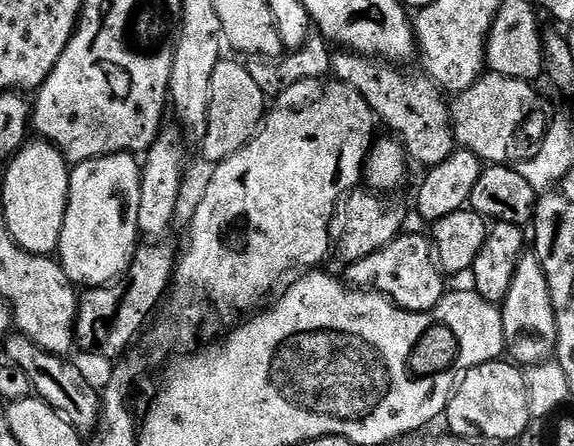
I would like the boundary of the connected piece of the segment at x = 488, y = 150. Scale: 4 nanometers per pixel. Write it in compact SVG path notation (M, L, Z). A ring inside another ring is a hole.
M486 73L475 80L468 90L457 92L449 104L449 120L454 128L457 146L476 153L486 165L514 165L527 158L531 154L532 143L530 147L529 141L524 136L518 135L518 130L525 125L526 118L533 111L542 111L546 107L541 93L534 86L533 82L524 79L513 79L512 77Z

